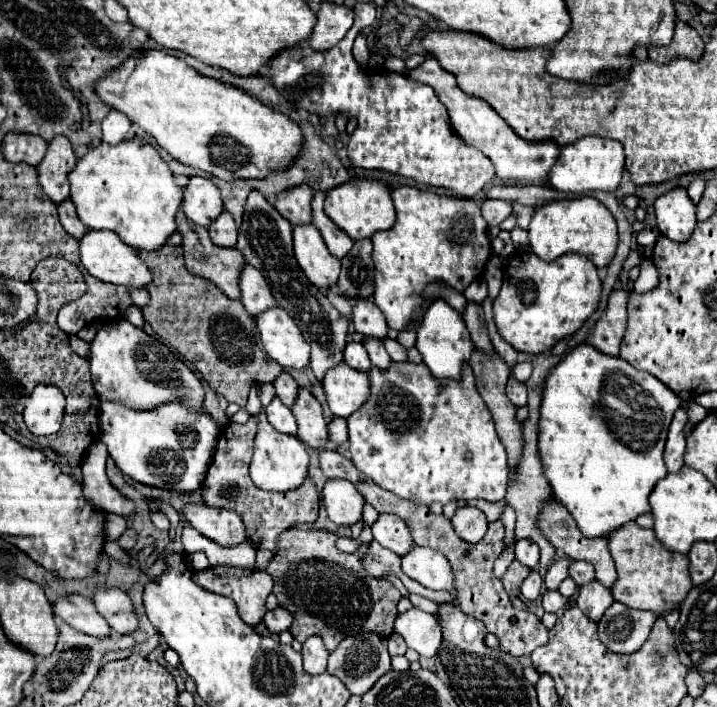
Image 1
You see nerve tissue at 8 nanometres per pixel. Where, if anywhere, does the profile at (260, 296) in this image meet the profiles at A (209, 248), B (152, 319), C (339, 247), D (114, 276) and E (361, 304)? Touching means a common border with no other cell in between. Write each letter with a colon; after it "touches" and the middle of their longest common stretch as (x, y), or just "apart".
A: touches (238, 280)
B: touches (245, 309)
C: apart
D: apart
E: apart

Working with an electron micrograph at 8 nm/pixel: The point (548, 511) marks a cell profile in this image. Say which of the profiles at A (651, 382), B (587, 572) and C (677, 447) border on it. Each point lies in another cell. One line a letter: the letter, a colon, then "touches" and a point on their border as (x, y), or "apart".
A: touches (574, 520)
B: touches (590, 563)
C: apart

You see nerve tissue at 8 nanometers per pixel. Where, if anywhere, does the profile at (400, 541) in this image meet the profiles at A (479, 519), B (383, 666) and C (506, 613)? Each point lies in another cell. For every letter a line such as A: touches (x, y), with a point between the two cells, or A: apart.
A: apart
B: apart
C: touches (402, 521)

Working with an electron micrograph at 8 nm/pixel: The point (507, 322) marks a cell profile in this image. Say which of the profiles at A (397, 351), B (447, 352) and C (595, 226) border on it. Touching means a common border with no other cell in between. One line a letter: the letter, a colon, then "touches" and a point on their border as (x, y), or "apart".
A: apart
B: apart
C: touches (562, 255)

